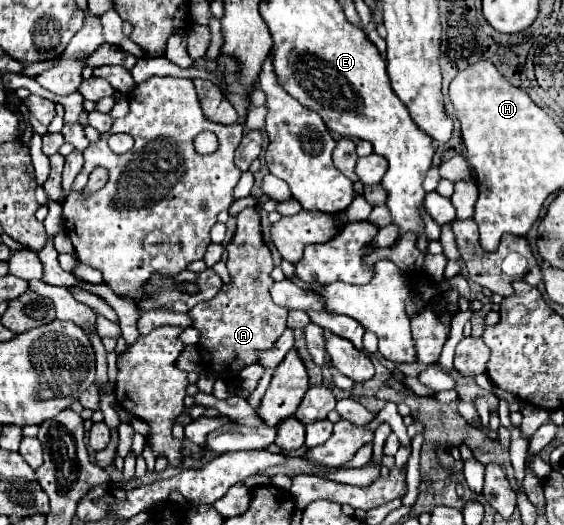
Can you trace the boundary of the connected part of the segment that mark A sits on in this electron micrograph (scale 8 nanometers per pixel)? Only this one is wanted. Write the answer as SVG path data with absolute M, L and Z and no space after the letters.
M248 206L238 214L236 232L226 244L226 254L226 266L232 278L230 284L224 284L214 298L194 306L188 316L192 318L192 326L202 332L196 348L208 372L220 378L238 378L246 366L258 362L260 352L274 348L276 340L286 330L288 316L288 310L274 304L270 296L270 286L274 284L270 272L274 270L274 262L262 238L260 212L256 206Z

